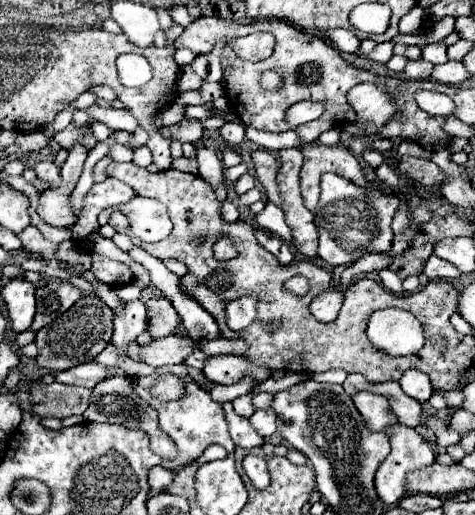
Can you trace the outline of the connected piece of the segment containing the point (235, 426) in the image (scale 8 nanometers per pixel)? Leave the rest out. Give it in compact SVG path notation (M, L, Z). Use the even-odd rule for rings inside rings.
M224 402L222 408L226 412L226 420L228 420L228 426L230 426L230 436L232 436L232 440L234 440L236 446L252 448L252 446L262 446L264 444L264 438L254 430L254 426L250 424L250 420L238 416L232 410L230 402Z

